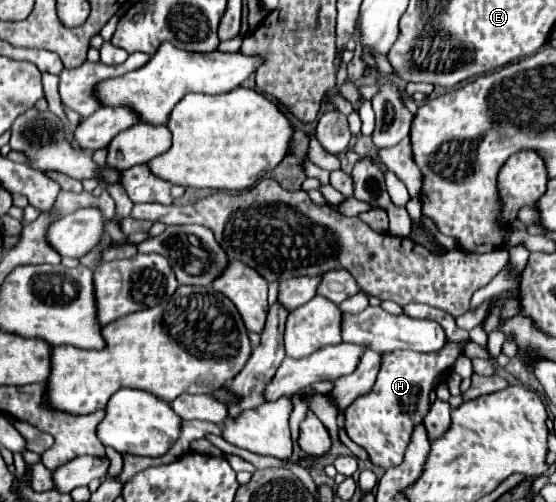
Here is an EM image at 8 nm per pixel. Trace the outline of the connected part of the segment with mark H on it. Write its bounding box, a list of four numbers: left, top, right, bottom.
[344,304,468,470]

